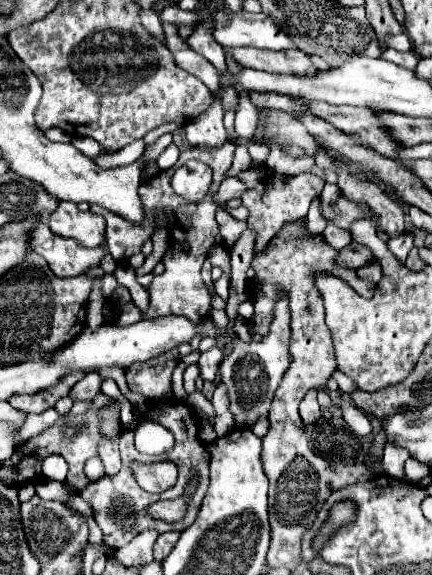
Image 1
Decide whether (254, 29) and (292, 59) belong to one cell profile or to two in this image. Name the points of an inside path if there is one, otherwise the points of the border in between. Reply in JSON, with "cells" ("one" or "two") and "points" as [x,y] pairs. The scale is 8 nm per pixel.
{"cells":"two","points":[[224,47],[230,47],[232,49],[243,49],[244,47],[251,47],[259,50],[272,51],[287,51],[298,49]]}

